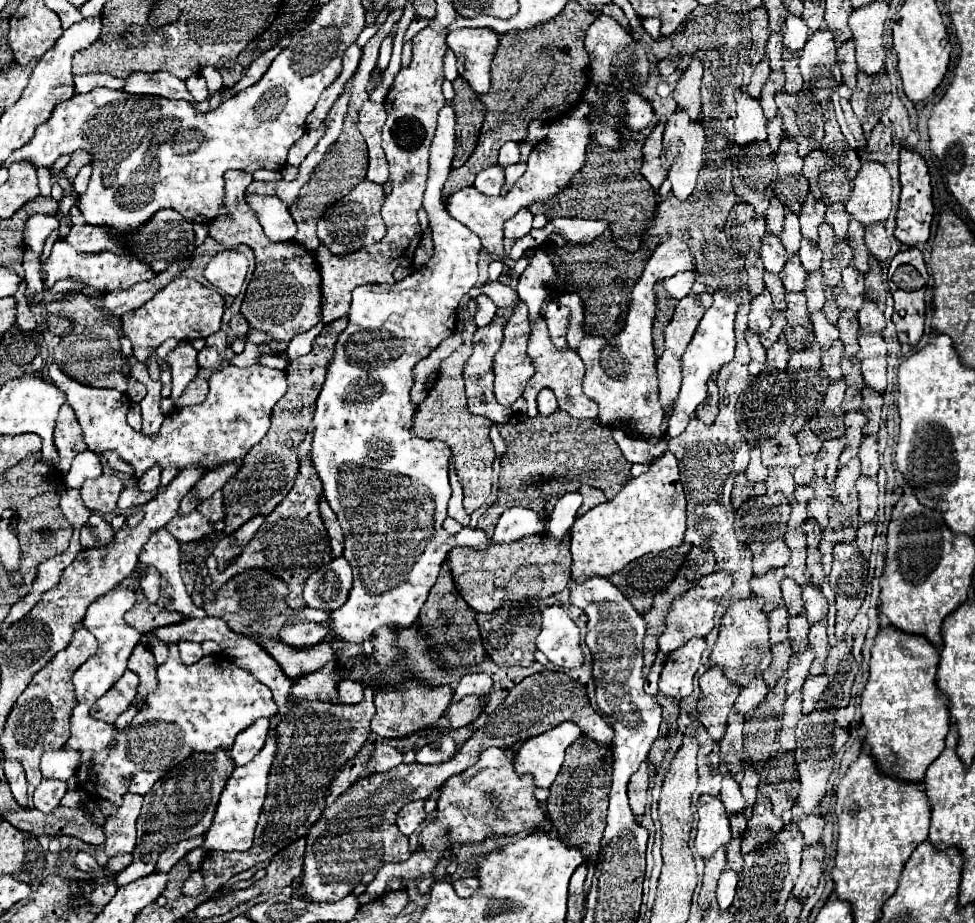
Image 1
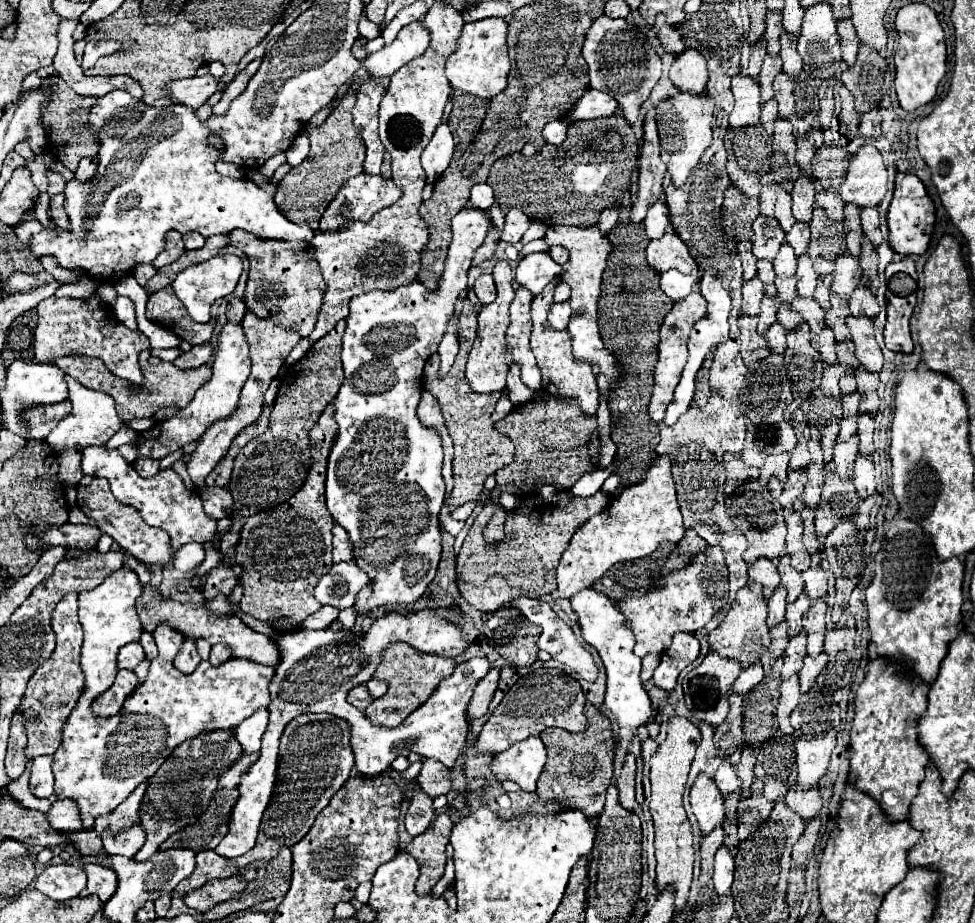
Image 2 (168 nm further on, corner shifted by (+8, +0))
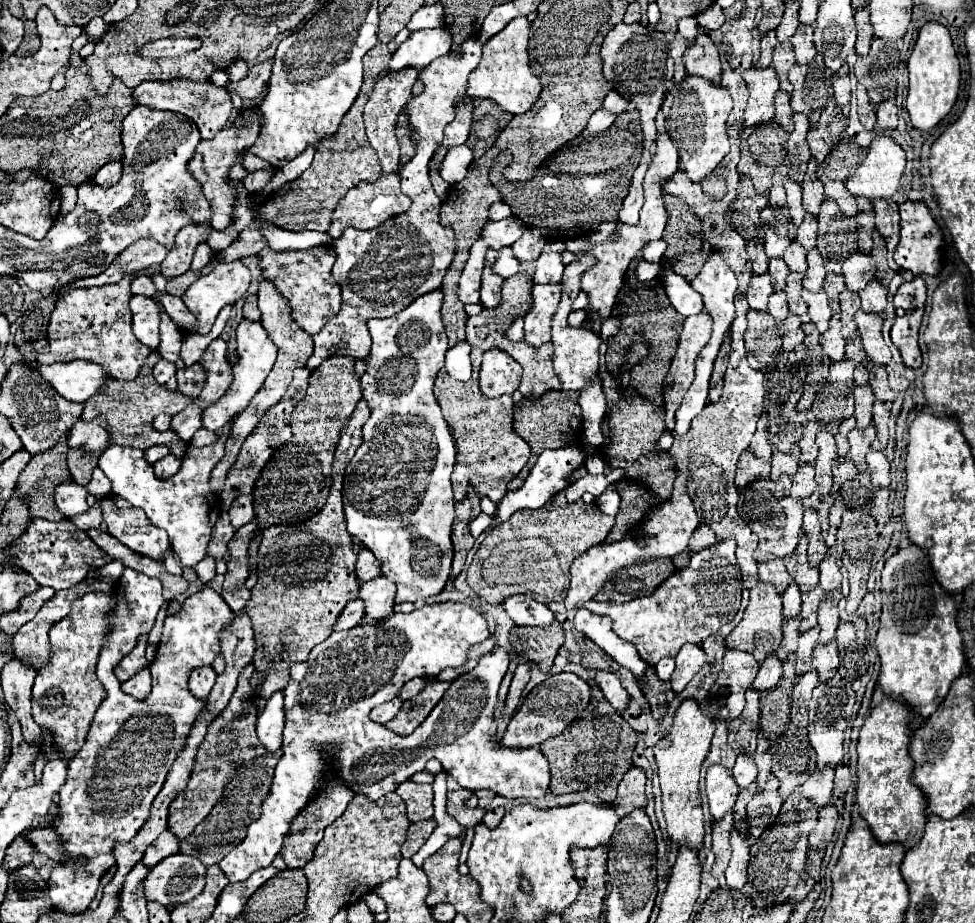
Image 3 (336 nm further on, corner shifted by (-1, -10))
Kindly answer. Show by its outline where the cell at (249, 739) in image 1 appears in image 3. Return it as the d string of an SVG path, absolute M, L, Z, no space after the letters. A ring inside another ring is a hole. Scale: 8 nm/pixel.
M274 692L272 698L266 702L264 710L258 714L256 720L256 734L258 740L264 744L268 752L274 752L282 746L282 728L284 728L284 696L282 692Z

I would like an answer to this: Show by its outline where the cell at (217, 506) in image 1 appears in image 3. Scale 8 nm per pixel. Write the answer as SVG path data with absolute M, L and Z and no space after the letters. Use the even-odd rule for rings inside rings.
M240 496L240 498L236 498L236 500L232 502L228 514L230 514L230 522L232 522L234 528L240 528L240 526L252 522L252 520L254 520L252 498L250 498L250 496Z

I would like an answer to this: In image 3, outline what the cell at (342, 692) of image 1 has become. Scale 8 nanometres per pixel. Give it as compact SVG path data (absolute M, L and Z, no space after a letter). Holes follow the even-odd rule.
M400 698L388 700L388 702L376 706L376 708L370 712L370 720L378 722L378 724L384 724L384 722L388 722L390 718L396 716L396 712L400 710L400 706L402 706L402 700L400 700Z

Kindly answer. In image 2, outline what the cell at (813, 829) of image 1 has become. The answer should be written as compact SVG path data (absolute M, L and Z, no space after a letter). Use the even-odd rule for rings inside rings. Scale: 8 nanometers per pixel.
M793 786L787 792L785 802L787 802L787 806L791 806L791 810L799 812L805 820L809 820L809 818L815 818L819 814L821 794L819 794L817 786L813 786L811 790L803 790L799 786Z

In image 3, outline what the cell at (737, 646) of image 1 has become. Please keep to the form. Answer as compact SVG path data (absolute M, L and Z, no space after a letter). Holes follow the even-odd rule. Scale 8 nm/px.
M758 584L750 590L750 604L744 610L742 622L728 634L726 648L750 652L758 662L762 662L768 654L776 652L782 640L782 598L772 584Z

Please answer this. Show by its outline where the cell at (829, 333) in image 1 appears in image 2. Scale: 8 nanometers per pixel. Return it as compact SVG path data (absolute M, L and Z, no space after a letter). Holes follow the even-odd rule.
M797 296L791 306L801 312L803 320L811 326L811 330L815 334L819 334L823 328L825 328L825 320L823 320L823 308L813 300L813 298L803 298L803 296Z

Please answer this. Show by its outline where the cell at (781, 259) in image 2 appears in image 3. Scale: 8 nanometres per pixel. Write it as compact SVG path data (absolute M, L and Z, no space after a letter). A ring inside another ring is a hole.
M792 242L790 248L784 252L784 262L790 272L806 274L806 252L796 242Z

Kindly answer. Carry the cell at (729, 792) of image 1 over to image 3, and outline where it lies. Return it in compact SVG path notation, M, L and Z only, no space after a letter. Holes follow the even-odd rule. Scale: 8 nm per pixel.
M740 754L740 756L736 758L734 768L732 768L732 778L734 778L734 782L738 784L738 788L748 788L748 786L754 782L756 774L758 774L758 770L756 770L752 758Z

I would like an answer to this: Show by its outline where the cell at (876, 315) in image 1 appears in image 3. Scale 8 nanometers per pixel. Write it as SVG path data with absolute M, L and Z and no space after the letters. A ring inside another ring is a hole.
M870 282L870 286L866 286L866 290L862 290L860 298L862 298L864 312L882 314L886 310L886 288L878 282Z

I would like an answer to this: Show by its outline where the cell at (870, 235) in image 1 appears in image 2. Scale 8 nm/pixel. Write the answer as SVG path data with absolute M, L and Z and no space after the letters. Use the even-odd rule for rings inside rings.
M861 208L861 226L863 226L865 236L875 246L879 246L883 242L883 236L881 236L881 230L879 230L879 212L877 212L877 208Z

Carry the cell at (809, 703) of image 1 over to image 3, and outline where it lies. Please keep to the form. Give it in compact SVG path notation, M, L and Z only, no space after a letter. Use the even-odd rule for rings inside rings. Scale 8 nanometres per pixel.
M836 642L830 644L818 644L812 654L812 666L818 670L820 682L826 682L836 674L836 668L840 664L840 655Z

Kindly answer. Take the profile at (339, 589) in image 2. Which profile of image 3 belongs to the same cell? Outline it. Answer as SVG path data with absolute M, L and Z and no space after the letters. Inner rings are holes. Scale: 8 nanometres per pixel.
M384 576L362 582L358 584L356 590L356 598L364 602L364 614L374 620L382 620L388 614L392 614L394 594L396 594L396 586Z

